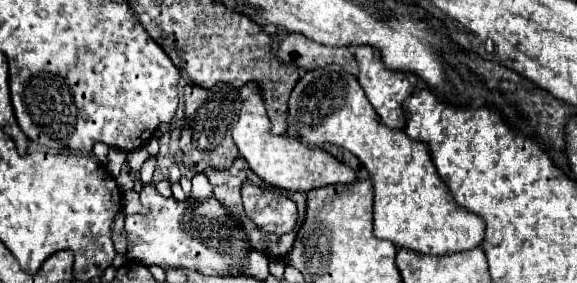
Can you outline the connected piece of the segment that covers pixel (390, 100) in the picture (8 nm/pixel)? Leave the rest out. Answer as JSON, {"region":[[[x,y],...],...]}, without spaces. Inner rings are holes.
{"region":[[[362,45],[362,47],[356,47],[356,53],[354,53],[356,61],[358,61],[358,67],[360,67],[360,73],[358,73],[358,83],[360,87],[364,89],[368,101],[372,103],[374,111],[380,115],[382,123],[388,125],[390,129],[404,129],[406,125],[406,119],[404,119],[404,111],[402,111],[402,101],[406,97],[410,97],[412,93],[412,85],[410,81],[406,79],[404,73],[400,71],[390,71],[382,65],[380,61],[380,55],[376,49],[368,47],[368,45]]]}

